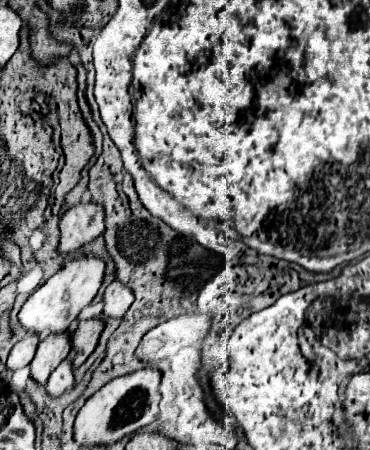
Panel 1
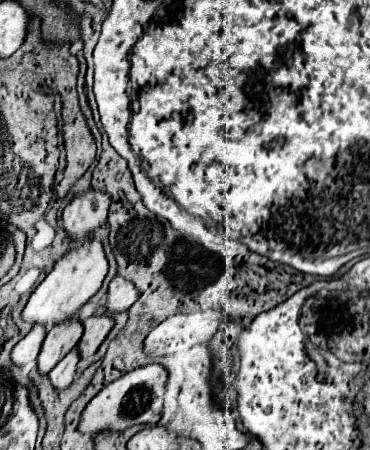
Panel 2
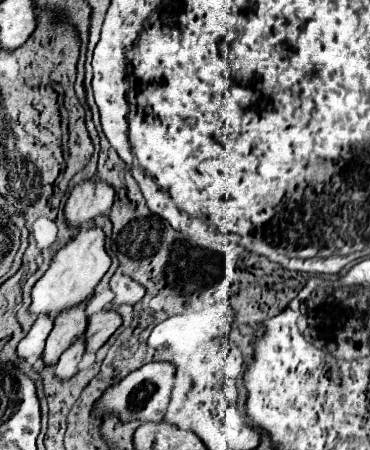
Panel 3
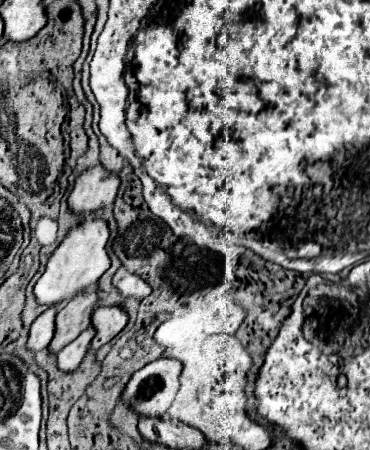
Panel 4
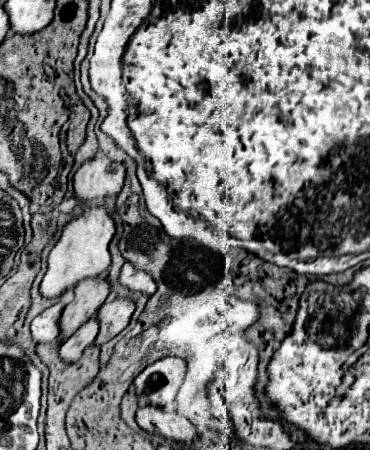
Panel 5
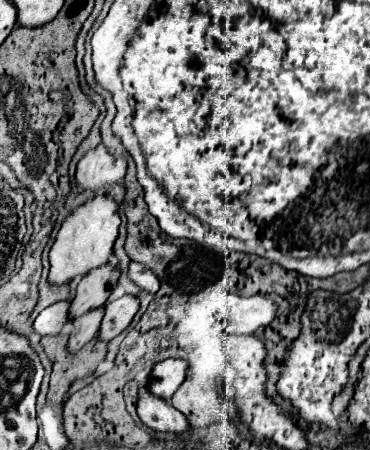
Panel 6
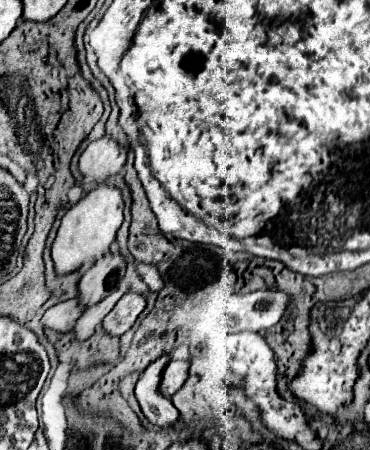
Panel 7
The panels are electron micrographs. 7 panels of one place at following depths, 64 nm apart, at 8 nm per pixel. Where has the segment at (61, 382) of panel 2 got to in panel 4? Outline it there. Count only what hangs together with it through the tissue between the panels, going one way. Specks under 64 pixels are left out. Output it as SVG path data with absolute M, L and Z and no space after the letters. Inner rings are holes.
M88 326L78 338L74 338L70 344L66 344L58 352L58 364L60 364L60 368L64 368L64 372L72 372L72 368L78 368L86 350L90 348L90 342L92 342L94 334L96 334L94 326Z

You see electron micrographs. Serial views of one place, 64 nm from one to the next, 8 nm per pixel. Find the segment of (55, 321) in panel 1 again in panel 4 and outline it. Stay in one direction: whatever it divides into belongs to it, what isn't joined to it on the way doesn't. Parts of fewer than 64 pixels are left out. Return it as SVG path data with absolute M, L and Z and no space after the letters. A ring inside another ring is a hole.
M86 218L84 222L74 226L60 242L60 246L52 252L46 264L46 272L36 282L34 286L36 300L46 306L52 304L64 306L66 300L70 300L76 292L80 292L80 288L92 288L92 284L96 284L98 278L110 268L110 256L106 252L108 238L110 238L110 228L102 218Z

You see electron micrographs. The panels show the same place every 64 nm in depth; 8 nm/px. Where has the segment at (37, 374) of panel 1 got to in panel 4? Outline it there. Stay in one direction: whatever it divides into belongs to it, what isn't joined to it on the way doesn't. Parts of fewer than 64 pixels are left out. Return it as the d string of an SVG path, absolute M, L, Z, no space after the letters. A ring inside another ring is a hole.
M88 288L76 294L56 316L56 336L52 338L52 352L60 352L64 344L72 342L88 324L92 324L92 312L98 304L98 288Z

